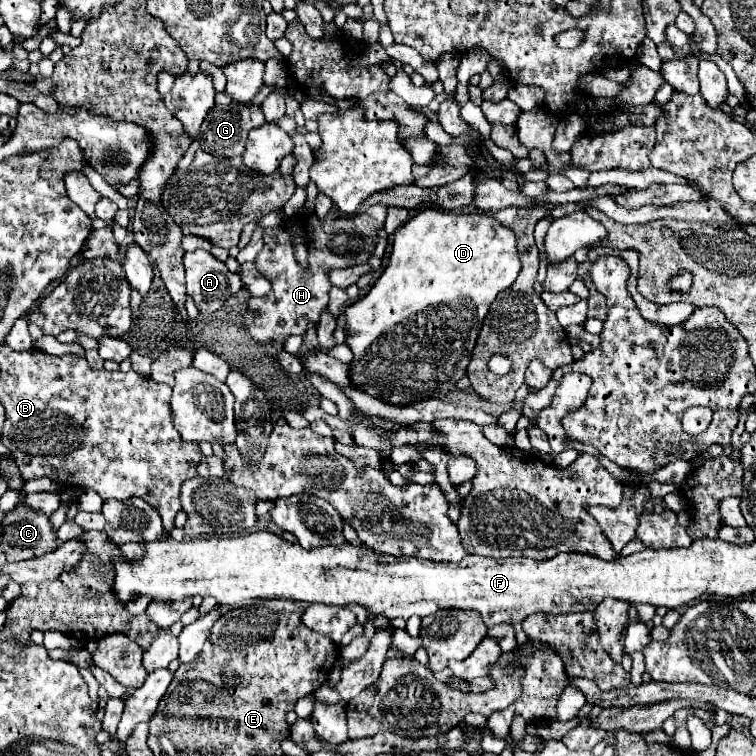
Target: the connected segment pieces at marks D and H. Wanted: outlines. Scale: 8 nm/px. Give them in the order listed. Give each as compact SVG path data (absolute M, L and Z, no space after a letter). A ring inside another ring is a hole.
M427 207L423 209L417 217L413 217L409 223L405 223L401 229L395 231L395 241L393 241L393 253L389 259L387 269L383 271L383 275L377 279L377 283L371 287L371 291L355 301L353 305L349 305L345 309L345 317L347 317L347 345L351 347L351 351L355 353L353 359L353 367L363 367L363 369L383 369L383 393L379 391L379 395L391 403L415 403L421 399L445 399L451 391L455 391L455 383L465 375L467 365L469 365L469 357L471 351L475 347L477 335L481 331L481 323L491 307L491 303L495 301L495 297L509 289L509 285L513 285L513 281L517 279L521 269L521 261L519 261L519 253L517 253L517 239L515 233L501 225L499 221L495 221L493 217L489 217L489 211L481 211L481 209L473 209L471 213L455 213L455 211L443 211L443 209L433 209Z
M373 205L361 215L341 217L337 207L319 219L315 213L301 219L301 229L305 233L305 247L309 251L309 267L303 269L293 253L293 239L287 227L265 229L265 247L257 255L257 271L271 281L271 293L265 297L251 297L245 305L247 313L243 315L245 327L251 337L259 343L267 341L285 341L289 335L305 335L309 323L319 323L323 309L329 303L329 271L345 269L359 263L367 263L373 255L377 243L377 231L385 223L385 205Z

